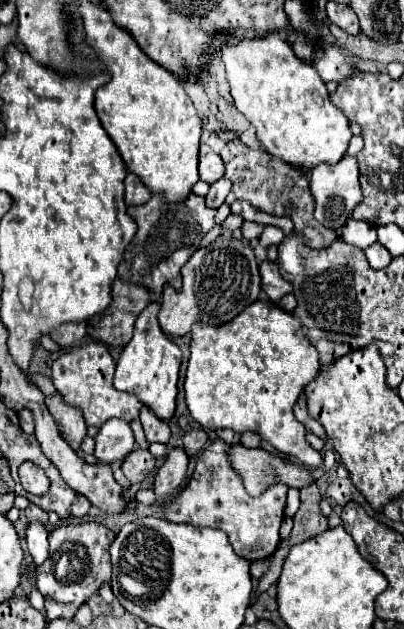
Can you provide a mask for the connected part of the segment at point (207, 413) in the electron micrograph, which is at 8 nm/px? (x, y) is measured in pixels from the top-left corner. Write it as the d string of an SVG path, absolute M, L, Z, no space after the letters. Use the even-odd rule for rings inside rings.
M255 302L223 326L209 326L203 322L193 324L191 330L191 356L185 374L185 398L189 412L197 424L205 430L231 428L235 432L255 432L267 440L273 448L283 454L299 458L305 466L317 468L323 456L315 452L305 440L305 426L295 420L293 404L297 402L303 388L319 374L319 354L315 346L305 338L305 328L301 322L269 302Z

